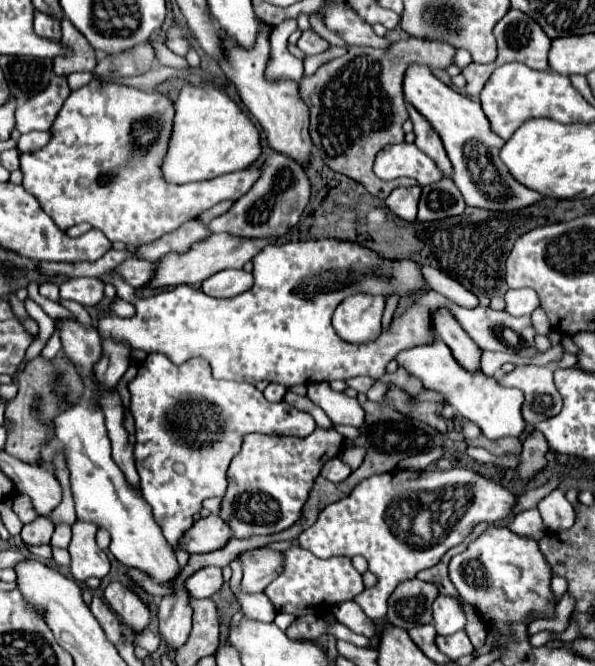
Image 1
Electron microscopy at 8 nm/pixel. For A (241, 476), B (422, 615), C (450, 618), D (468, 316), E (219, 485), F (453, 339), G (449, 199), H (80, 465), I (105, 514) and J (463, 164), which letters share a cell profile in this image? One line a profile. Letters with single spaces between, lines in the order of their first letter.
A
B
C
D
E
F
G
H I
J

